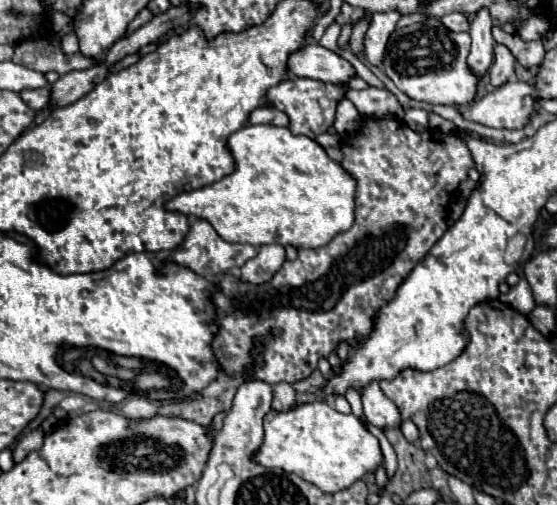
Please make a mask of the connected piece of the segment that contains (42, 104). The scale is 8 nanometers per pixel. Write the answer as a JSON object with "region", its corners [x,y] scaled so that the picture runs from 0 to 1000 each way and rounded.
{"region":[[[86,170],[65,178],[39,178],[36,190],[57,218],[83,218],[93,206],[93,178]]]}

